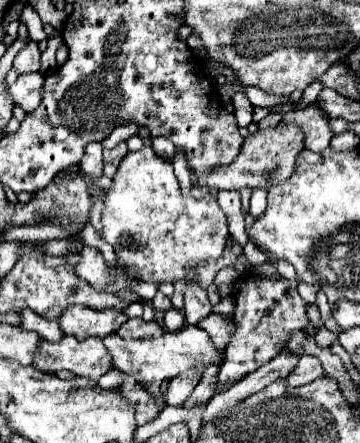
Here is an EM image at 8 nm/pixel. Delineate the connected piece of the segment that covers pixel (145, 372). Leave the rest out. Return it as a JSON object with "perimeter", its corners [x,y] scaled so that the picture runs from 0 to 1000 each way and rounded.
{"perimeter":[[[528,731],[489,749],[456,749],[439,763],[372,767],[372,763],[339,763],[333,754],[317,749],[306,758],[289,758],[283,767],[311,804],[311,822],[328,835],[372,849],[411,885],[422,885],[428,898],[450,894],[439,858],[472,858],[489,844],[528,831],[533,822],[556,822],[561,831],[572,831],[583,817],[606,817],[617,808],[617,790],[600,790],[589,781],[589,767],[578,763],[578,754],[550,736],[528,736]]]}

